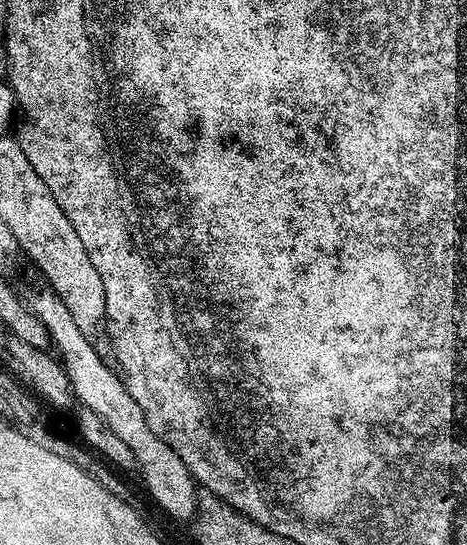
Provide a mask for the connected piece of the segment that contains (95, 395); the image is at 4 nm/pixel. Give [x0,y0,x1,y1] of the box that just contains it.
[28,289,200,520]

